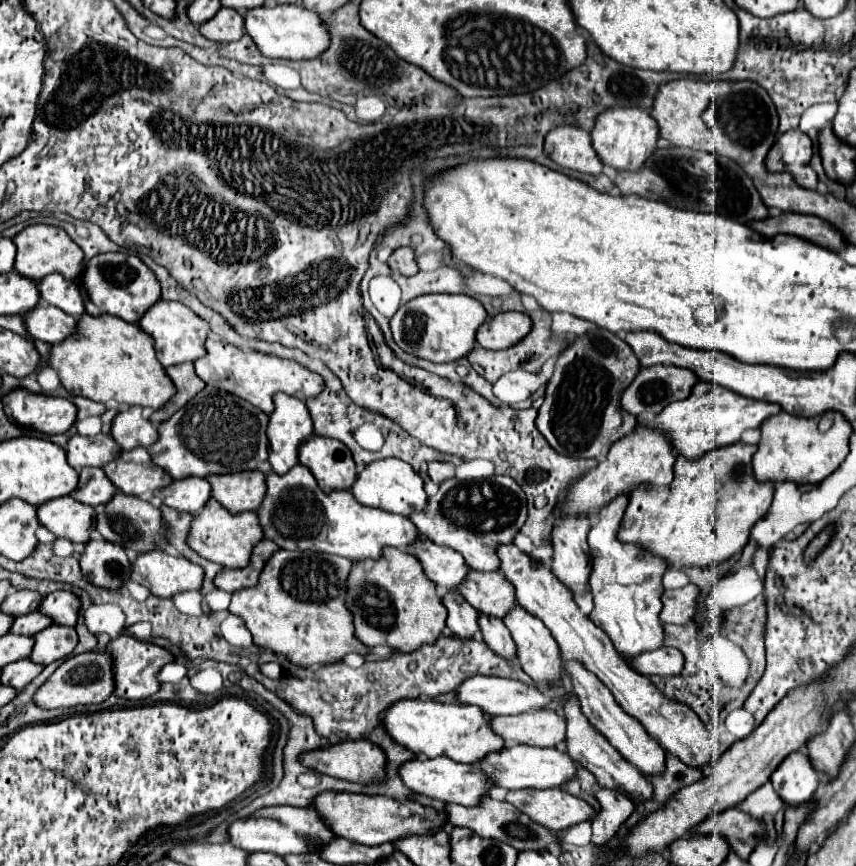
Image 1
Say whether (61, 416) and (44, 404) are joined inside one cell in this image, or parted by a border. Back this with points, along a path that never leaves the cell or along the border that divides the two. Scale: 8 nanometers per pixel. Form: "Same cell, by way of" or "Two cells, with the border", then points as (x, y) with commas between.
Same cell, by way of (56, 406)

